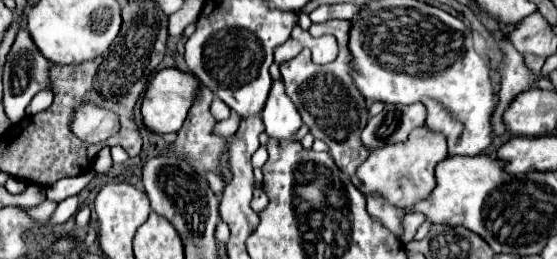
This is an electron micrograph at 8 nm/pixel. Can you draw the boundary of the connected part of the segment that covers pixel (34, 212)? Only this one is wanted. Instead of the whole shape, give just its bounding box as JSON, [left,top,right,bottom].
[23,200,57,222]

